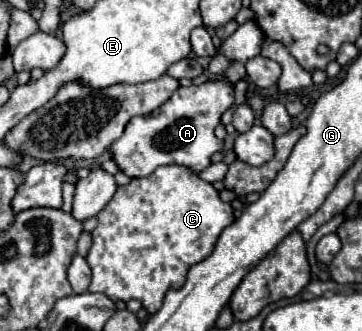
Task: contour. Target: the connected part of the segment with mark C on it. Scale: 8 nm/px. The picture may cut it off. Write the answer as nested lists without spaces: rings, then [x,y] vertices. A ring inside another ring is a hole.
[[[163,165],[151,175],[131,179],[127,185],[117,187],[113,199],[97,215],[97,227],[93,231],[93,245],[87,255],[87,263],[93,271],[89,285],[91,293],[103,293],[111,301],[137,299],[153,315],[169,289],[179,289],[185,283],[191,265],[209,257],[221,231],[233,223],[233,209],[219,199],[217,189],[181,165]]]

